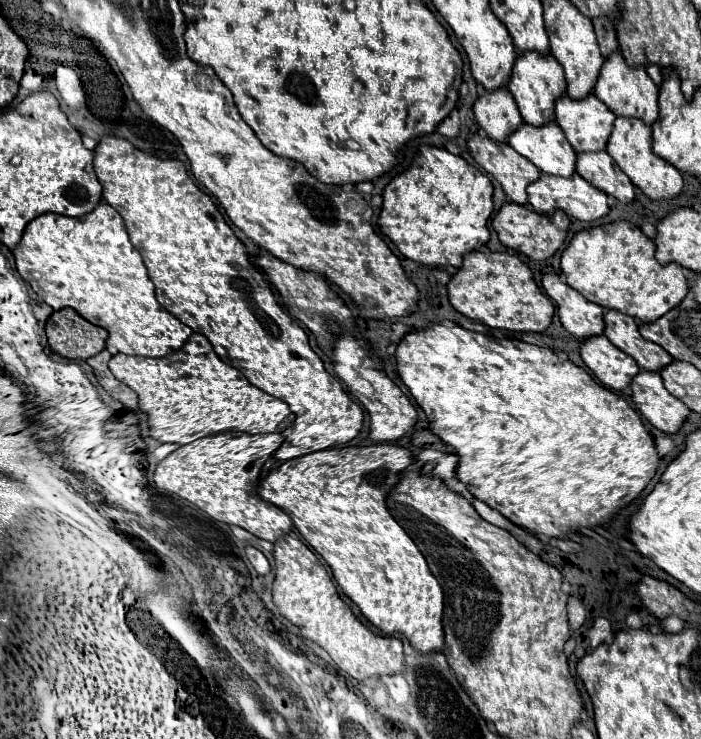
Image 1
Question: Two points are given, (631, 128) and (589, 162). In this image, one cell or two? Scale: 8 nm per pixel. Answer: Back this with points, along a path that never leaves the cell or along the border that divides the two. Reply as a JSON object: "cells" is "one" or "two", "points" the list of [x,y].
{"cells":"two","points":[[606,151],[615,162],[615,165],[627,175],[637,189]]}

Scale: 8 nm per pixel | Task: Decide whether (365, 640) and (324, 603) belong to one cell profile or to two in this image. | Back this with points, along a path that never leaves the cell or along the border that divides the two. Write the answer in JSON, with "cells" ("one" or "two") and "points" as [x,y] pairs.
{"cells":"one","points":[[336,625]]}

